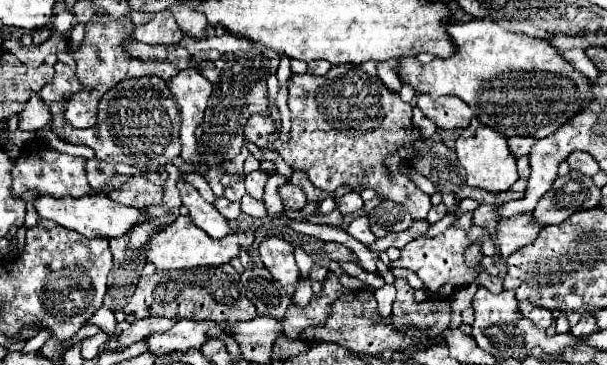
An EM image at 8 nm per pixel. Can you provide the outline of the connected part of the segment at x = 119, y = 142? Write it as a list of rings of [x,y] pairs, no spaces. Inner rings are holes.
[[[64,63],[54,65],[56,75],[54,79],[38,91],[38,97],[48,105],[52,113],[50,129],[64,141],[74,145],[86,145],[94,149],[96,157],[106,163],[126,163],[140,171],[158,171],[174,157],[180,155],[180,145],[172,145],[172,135],[176,135],[178,123],[172,133],[172,105],[164,103],[166,97],[156,95],[156,77],[138,77],[138,79],[124,79],[122,83],[114,85],[98,103],[98,123],[96,127],[76,129],[66,123],[64,119],[64,103],[70,95],[82,89],[76,71]]]

